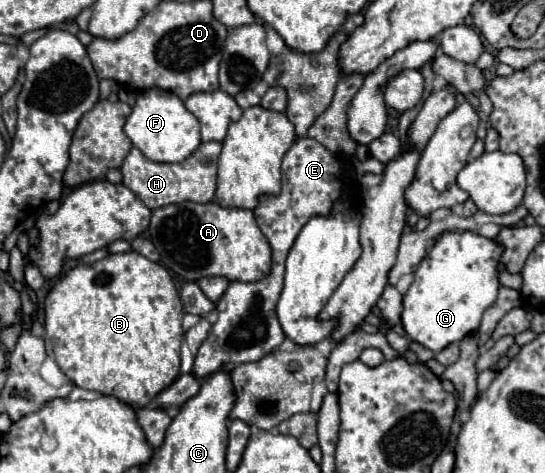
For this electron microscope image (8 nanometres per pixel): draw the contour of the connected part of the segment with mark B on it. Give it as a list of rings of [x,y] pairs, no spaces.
[[[129,251],[107,255],[91,265],[67,271],[45,299],[45,347],[61,371],[77,387],[117,397],[127,405],[147,407],[155,395],[179,377],[179,349],[183,343],[183,305],[171,275],[159,263]]]

